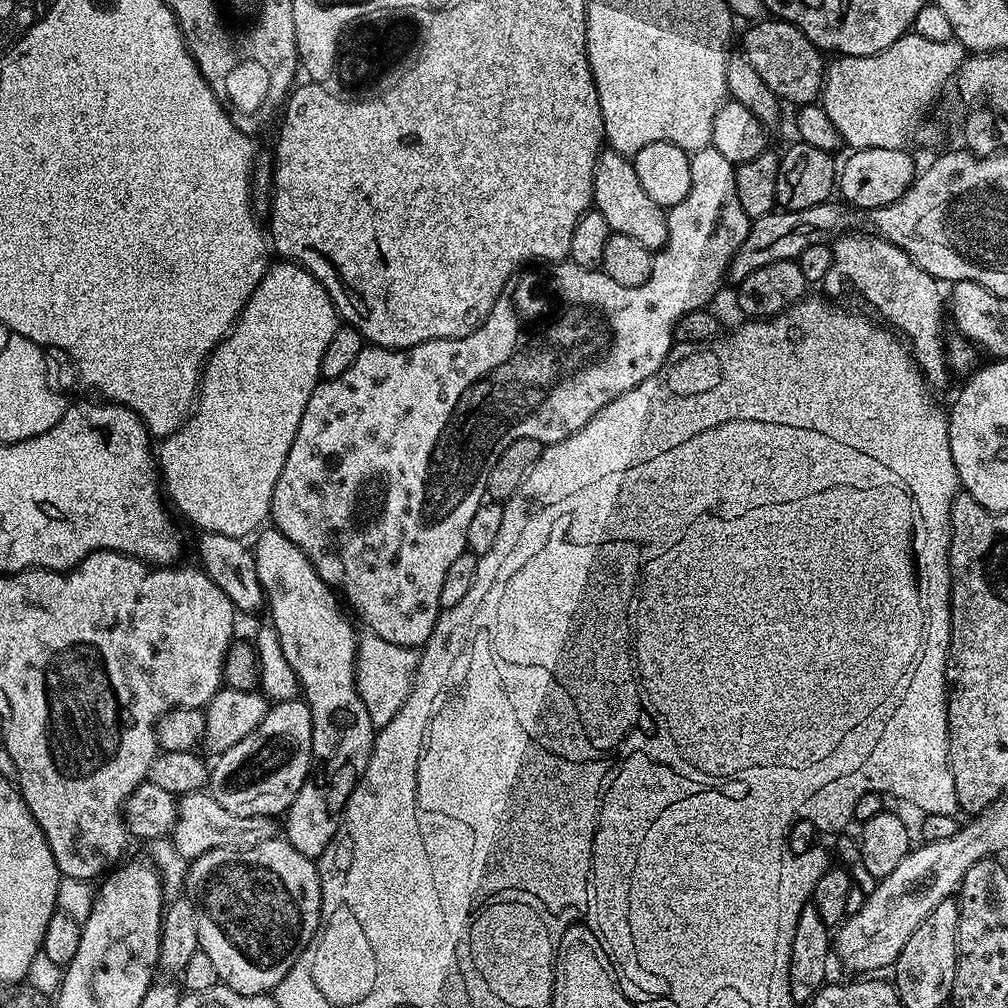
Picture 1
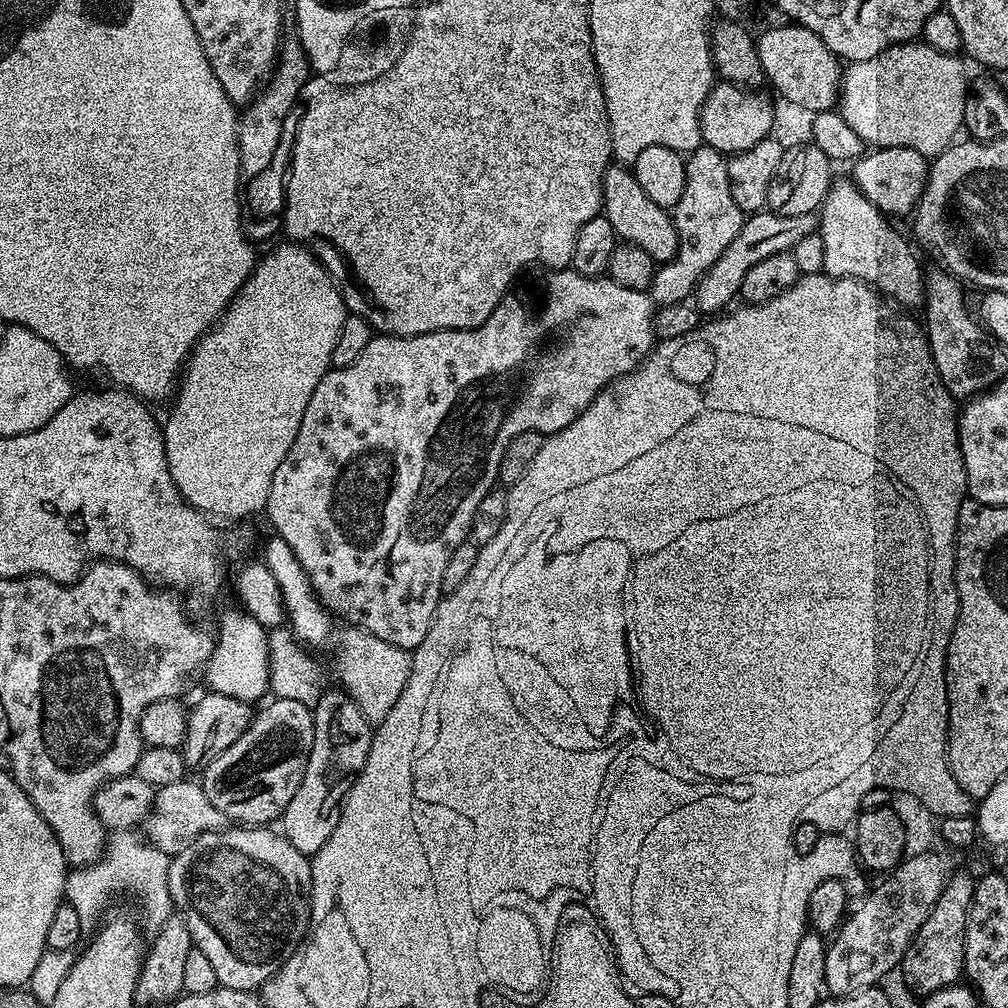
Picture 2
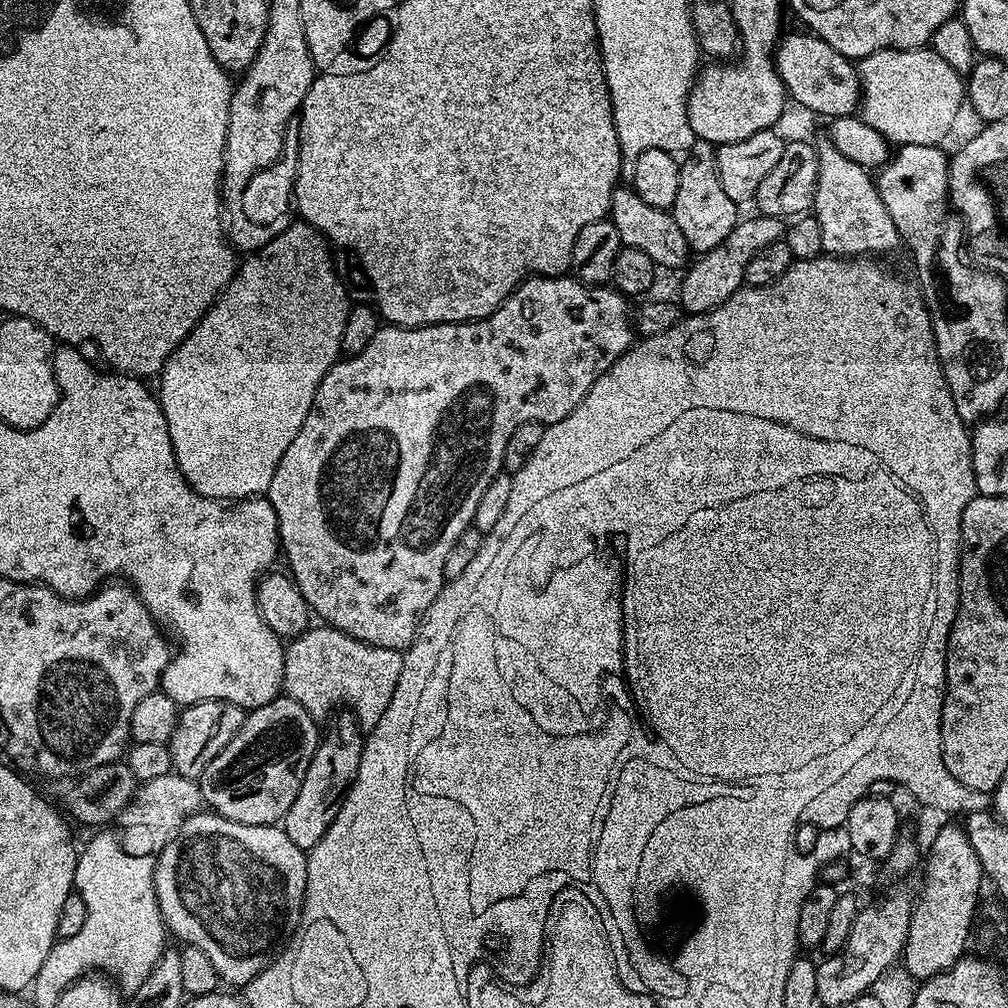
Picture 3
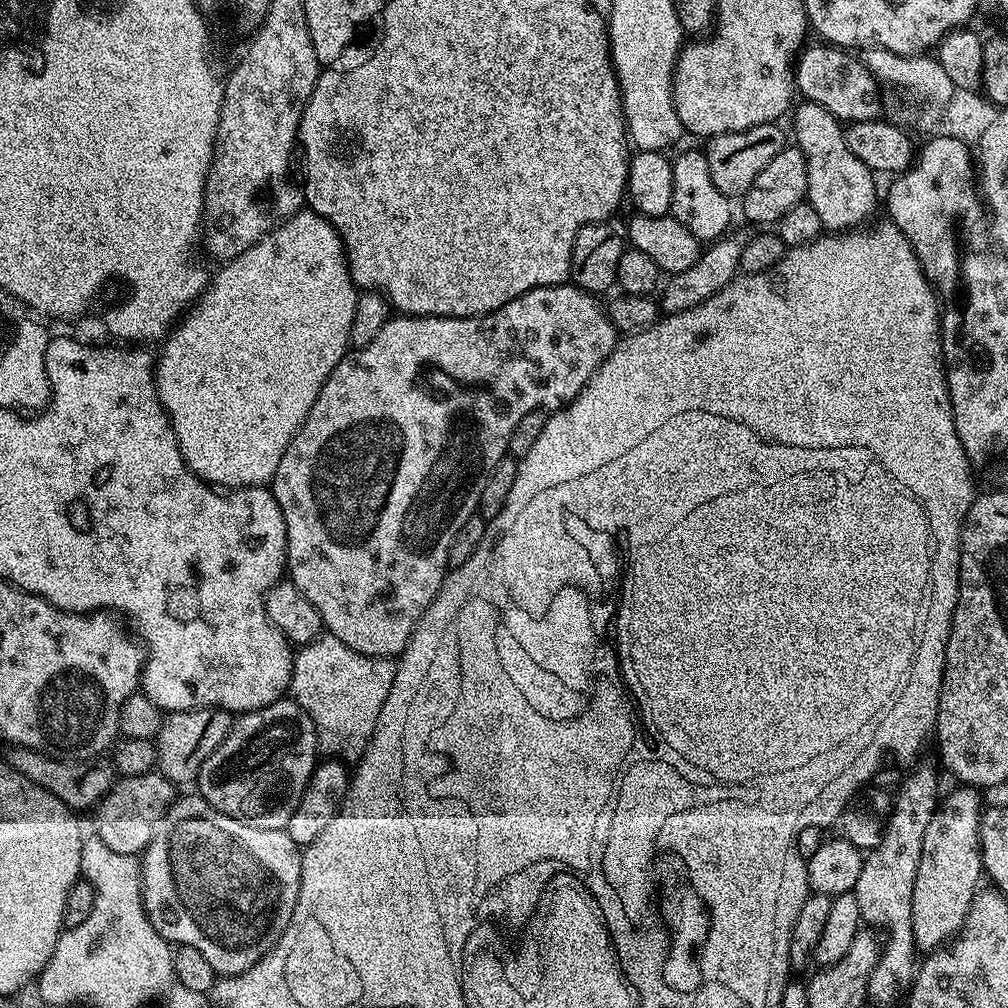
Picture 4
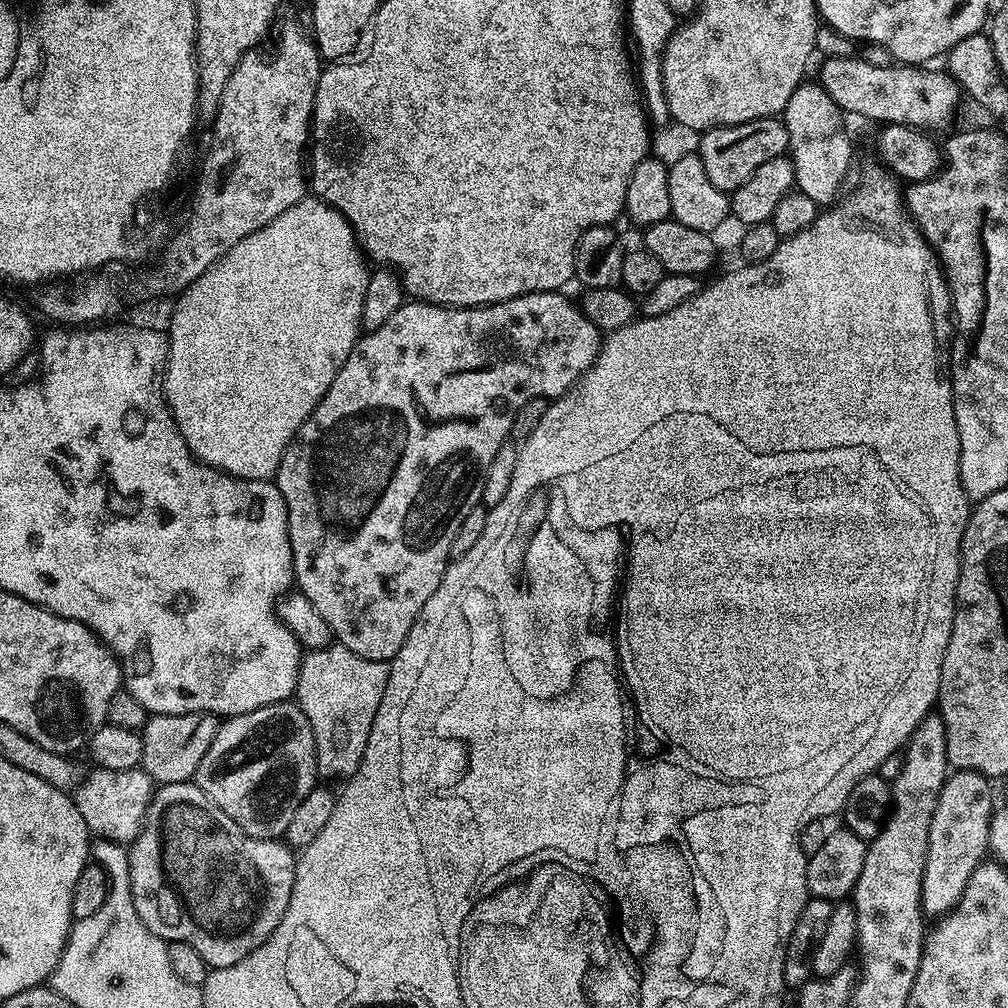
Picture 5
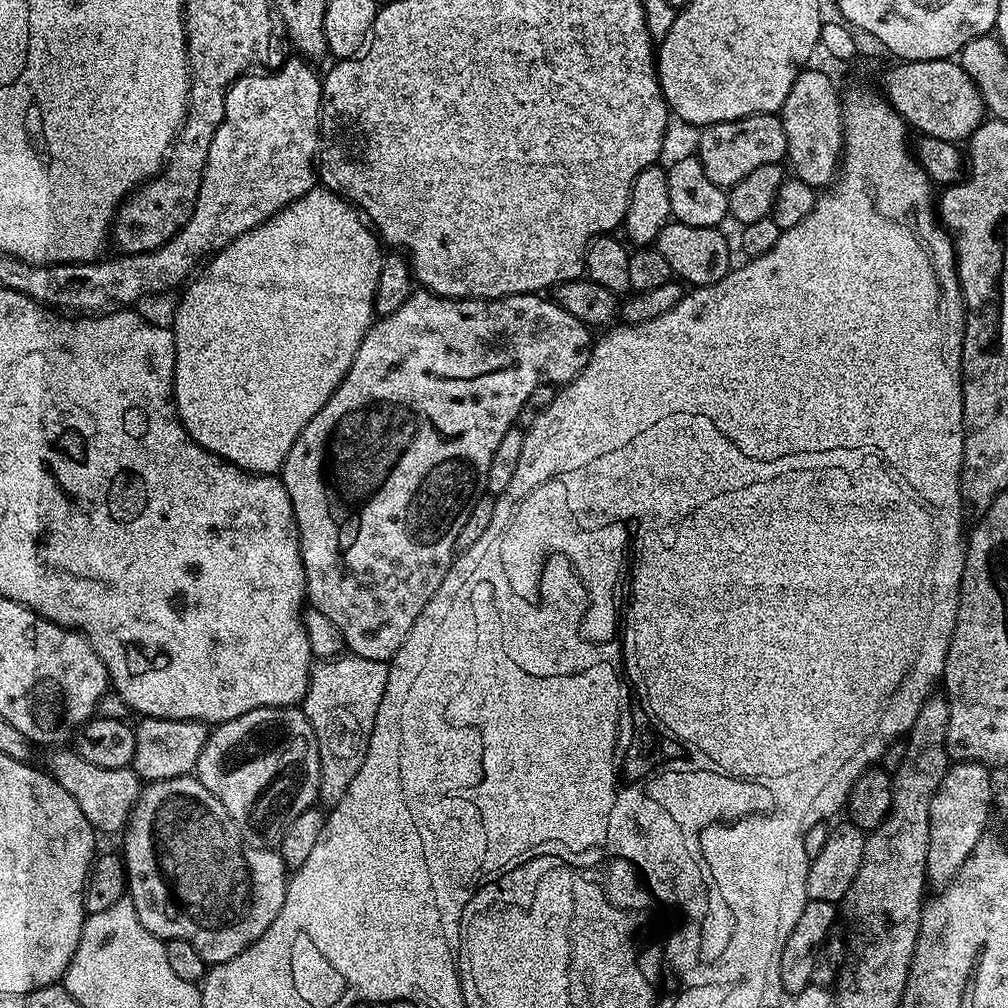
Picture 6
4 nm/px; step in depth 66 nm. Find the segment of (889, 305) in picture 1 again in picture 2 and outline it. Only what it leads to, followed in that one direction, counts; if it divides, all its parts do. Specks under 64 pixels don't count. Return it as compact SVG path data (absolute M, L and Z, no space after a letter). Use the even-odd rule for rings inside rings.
M850 178L833 179L818 209L818 231L826 250L824 272L829 276L848 276L875 288L881 296L908 310L924 303L925 273L912 253L913 245L900 237L900 232L879 212L868 198L862 196Z

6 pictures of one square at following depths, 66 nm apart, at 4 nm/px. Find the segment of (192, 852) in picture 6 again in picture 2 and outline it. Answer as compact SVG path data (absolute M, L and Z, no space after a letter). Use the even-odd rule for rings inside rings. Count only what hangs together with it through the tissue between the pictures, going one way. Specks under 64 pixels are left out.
M232 826L232 829L230 828L211 837L211 840L213 839L212 849L209 852L192 853L192 850L188 850L183 854L173 855L168 861L168 885L175 911L184 919L186 926L190 926L194 947L202 950L202 954L206 954L207 960L214 965L214 970L218 970L218 985L243 992L252 992L263 989L266 981L279 972L281 966L292 957L294 950L298 950L298 946L310 931L308 919L312 916L312 865L309 857L294 850L294 846L290 846L288 839L279 831L271 832L273 830L271 827Z

